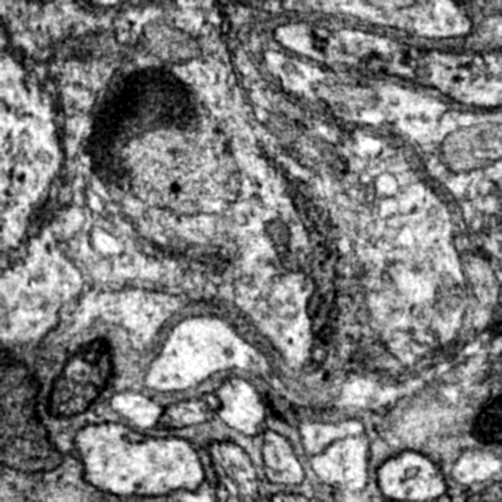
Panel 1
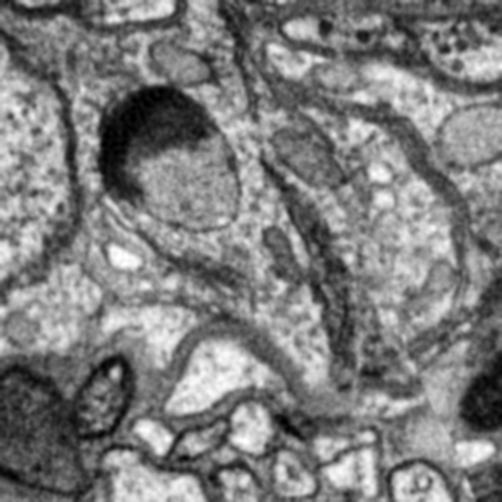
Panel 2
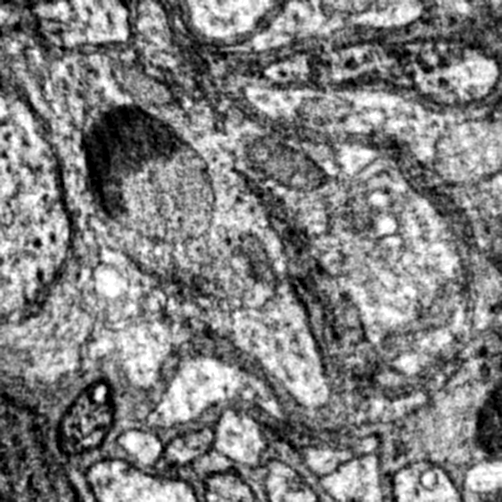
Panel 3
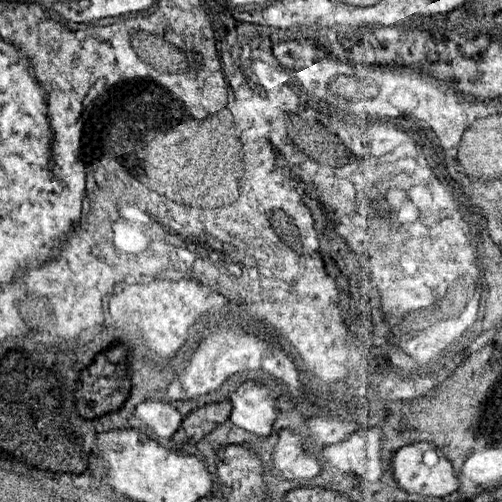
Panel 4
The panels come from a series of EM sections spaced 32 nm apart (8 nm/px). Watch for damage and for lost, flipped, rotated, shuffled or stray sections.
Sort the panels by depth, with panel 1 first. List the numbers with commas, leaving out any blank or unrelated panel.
1, 2, 3, 4

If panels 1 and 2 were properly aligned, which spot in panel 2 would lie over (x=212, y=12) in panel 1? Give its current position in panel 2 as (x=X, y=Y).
(x=224, y=35)

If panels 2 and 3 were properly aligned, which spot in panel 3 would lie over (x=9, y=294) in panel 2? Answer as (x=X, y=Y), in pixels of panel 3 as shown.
(x=0, y=330)

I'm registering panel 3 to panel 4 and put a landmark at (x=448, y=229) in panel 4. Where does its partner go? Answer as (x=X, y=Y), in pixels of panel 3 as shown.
(x=431, y=241)

